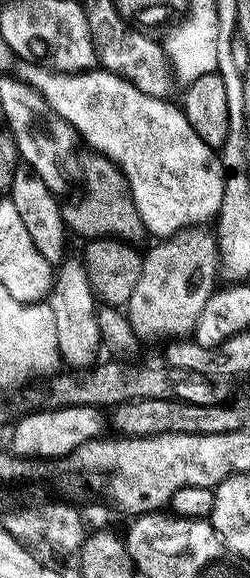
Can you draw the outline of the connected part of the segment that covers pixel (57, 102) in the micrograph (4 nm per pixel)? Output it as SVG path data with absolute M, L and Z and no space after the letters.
M22 61L17 65L17 78L32 84L41 92L50 108L60 113L60 117L74 128L81 142L83 139L89 148L107 155L122 170L130 186L136 213L140 213L140 221L144 221L151 236L169 237L183 231L185 227L209 224L209 219L211 222L217 216L224 201L226 171L222 168L221 158L215 148L196 137L196 129L188 125L188 117L182 112L181 106L170 103L169 98L152 97L136 89L136 85L124 77L105 69L56 71L34 61Z

